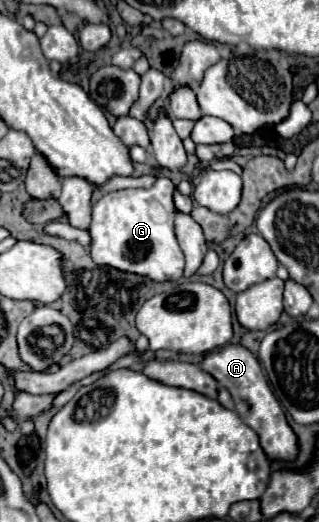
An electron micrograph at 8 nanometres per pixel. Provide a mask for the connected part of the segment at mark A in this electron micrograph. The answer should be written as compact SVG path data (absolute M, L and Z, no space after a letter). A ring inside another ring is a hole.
M229 343L225 347L213 349L213 351L203 355L201 369L205 369L205 373L215 377L215 381L221 387L231 391L233 401L235 401L235 411L259 435L261 447L263 447L263 451L267 453L269 459L281 459L281 461L293 461L295 459L295 455L297 455L297 435L287 425L285 413L283 413L279 401L275 399L257 357L247 347Z

